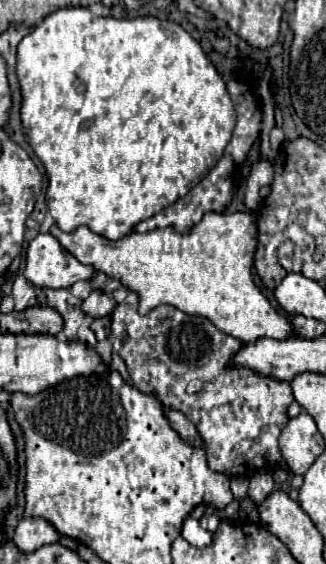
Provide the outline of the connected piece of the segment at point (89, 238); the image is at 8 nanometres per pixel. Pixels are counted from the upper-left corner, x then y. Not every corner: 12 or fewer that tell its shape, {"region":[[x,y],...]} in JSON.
{"region":[[255,212],[185,236],[49,232],[81,264],[245,344],[297,336],[253,282]]}

